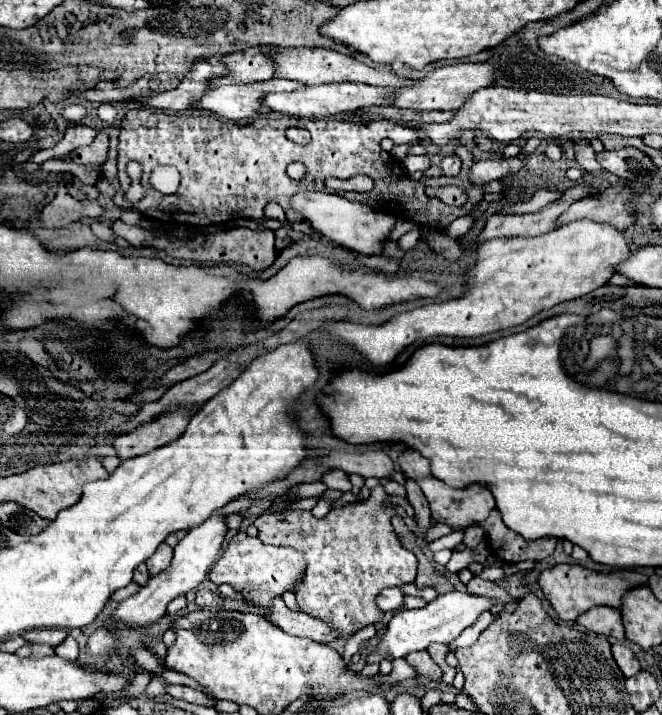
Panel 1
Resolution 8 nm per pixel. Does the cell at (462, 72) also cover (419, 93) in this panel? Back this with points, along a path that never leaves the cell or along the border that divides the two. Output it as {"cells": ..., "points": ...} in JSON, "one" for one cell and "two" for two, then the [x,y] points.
{"cells":"one","points":[[432,78]]}

